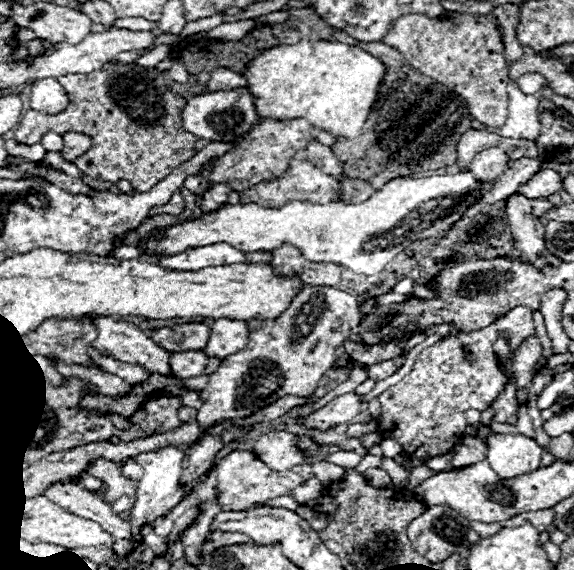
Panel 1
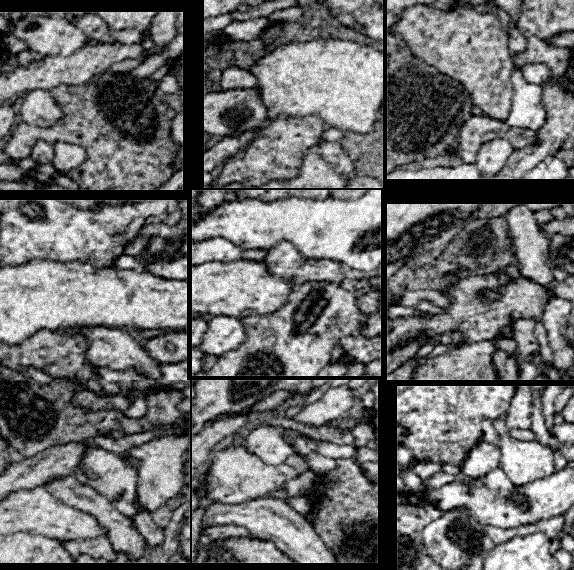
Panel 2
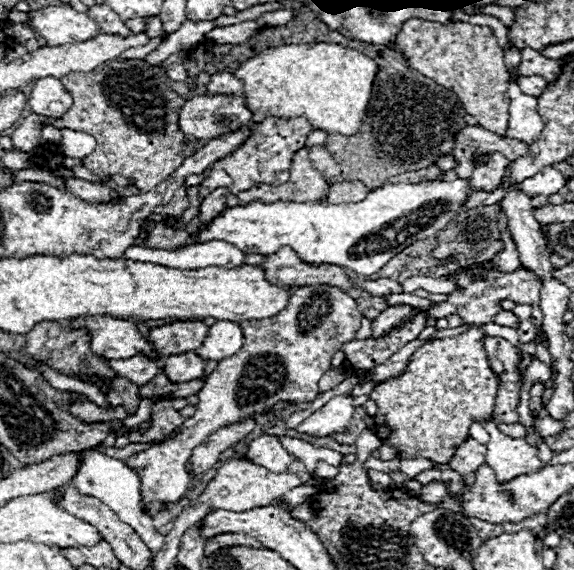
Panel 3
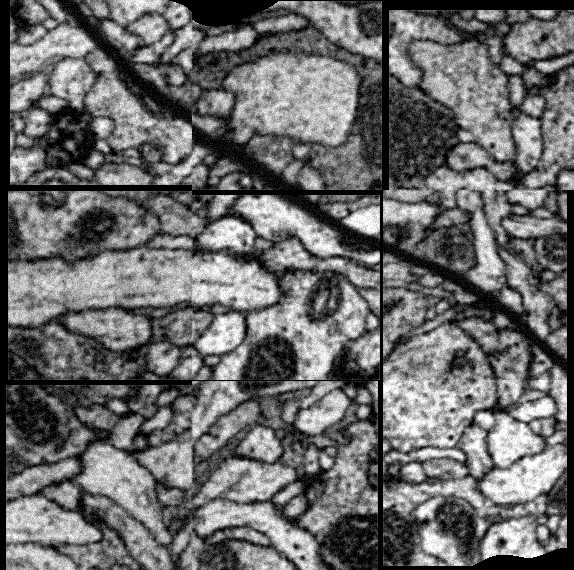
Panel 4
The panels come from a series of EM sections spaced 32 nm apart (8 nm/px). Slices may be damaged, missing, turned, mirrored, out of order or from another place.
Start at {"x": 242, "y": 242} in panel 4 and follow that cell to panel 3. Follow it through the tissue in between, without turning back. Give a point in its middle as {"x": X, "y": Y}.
{"x": 198, "y": 256}

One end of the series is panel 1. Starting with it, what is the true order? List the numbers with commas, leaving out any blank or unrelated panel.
1, 2, 3, 4

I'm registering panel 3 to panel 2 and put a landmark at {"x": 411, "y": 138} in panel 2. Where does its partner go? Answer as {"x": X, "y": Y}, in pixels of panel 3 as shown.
{"x": 407, "y": 149}

